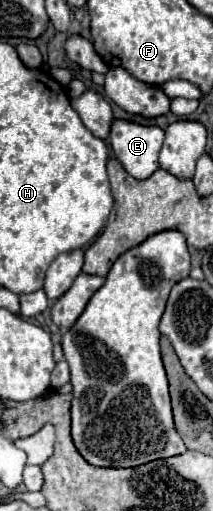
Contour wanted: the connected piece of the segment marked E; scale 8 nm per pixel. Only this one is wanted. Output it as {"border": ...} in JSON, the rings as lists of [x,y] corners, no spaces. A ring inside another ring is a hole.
{"border":[[[115,120],[109,142],[115,158],[137,180],[149,178],[159,168],[159,150],[163,146],[163,130],[157,126],[139,126],[127,120]]]}

